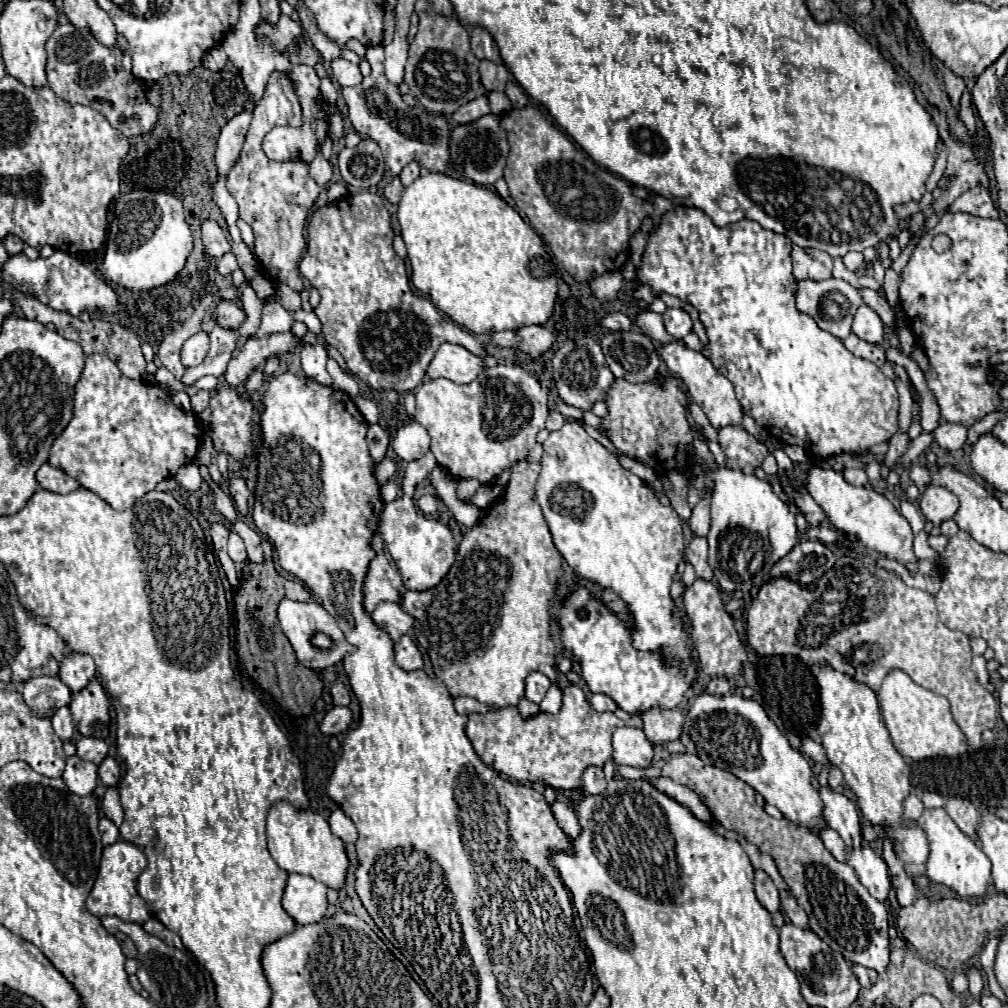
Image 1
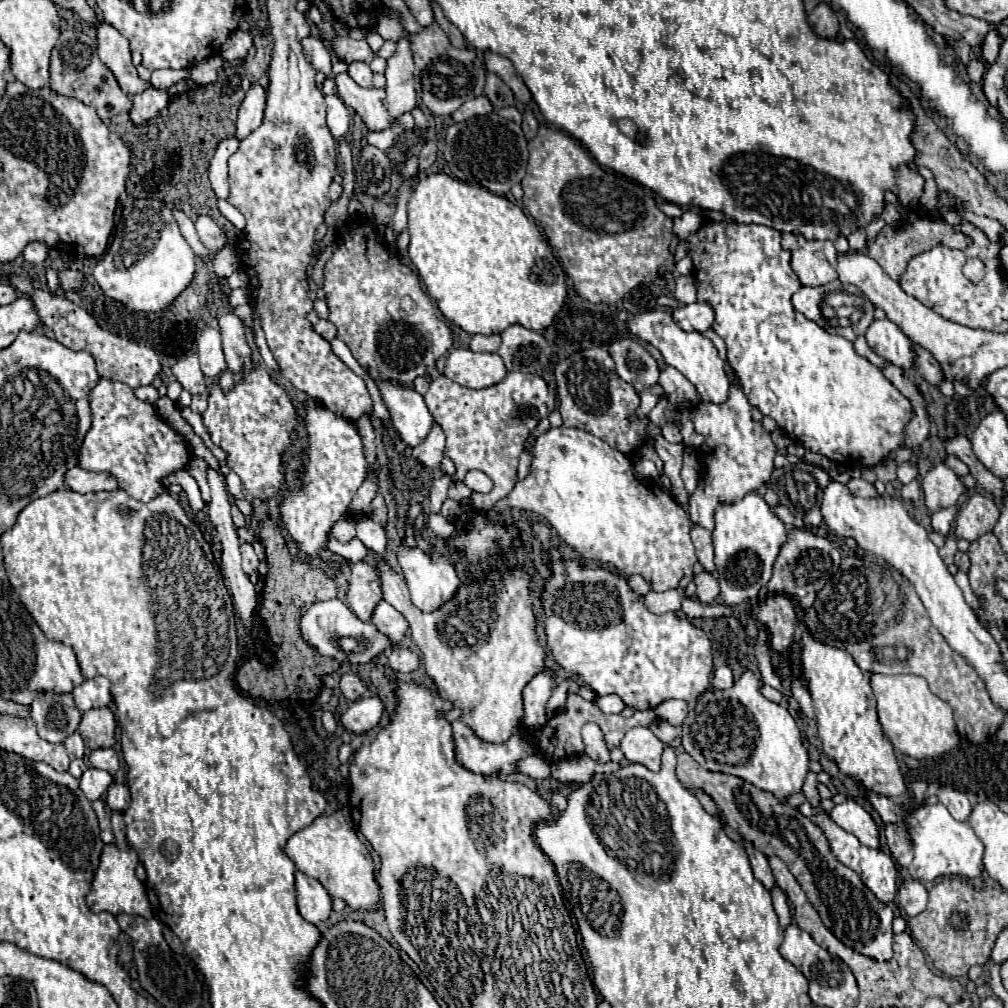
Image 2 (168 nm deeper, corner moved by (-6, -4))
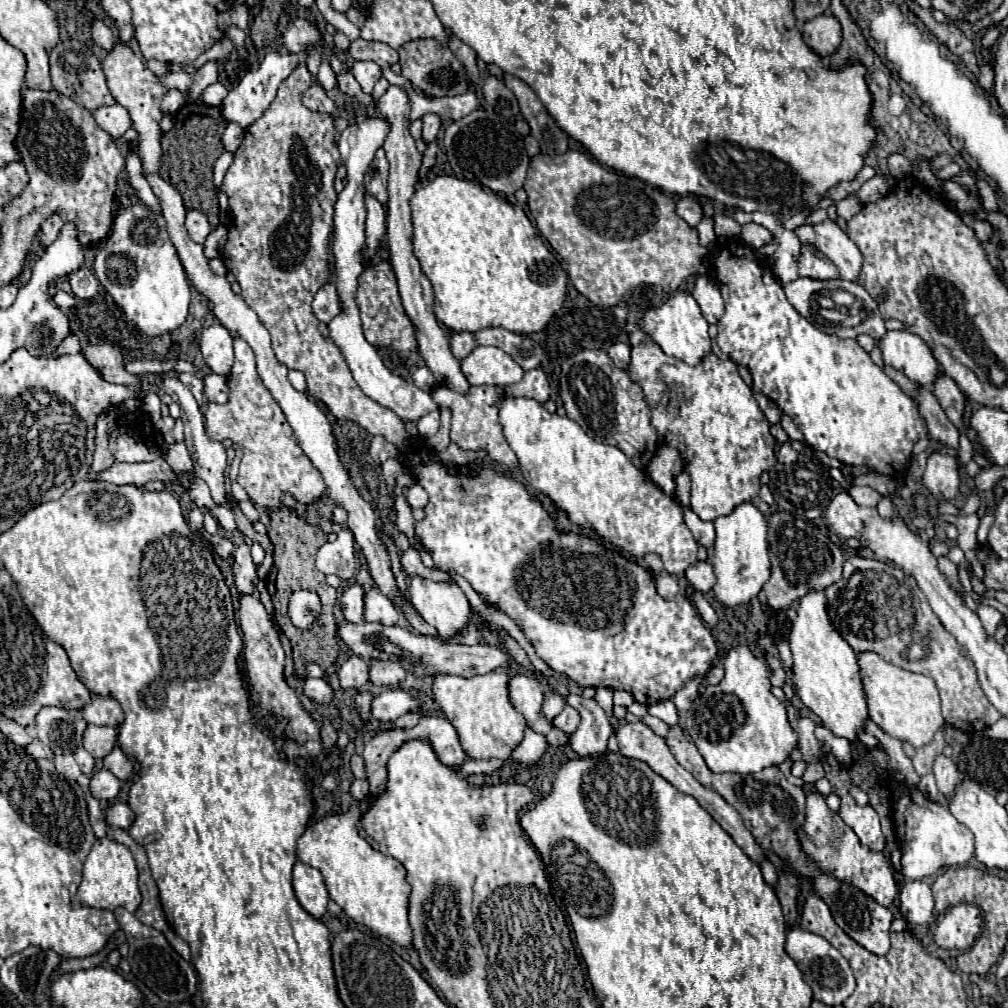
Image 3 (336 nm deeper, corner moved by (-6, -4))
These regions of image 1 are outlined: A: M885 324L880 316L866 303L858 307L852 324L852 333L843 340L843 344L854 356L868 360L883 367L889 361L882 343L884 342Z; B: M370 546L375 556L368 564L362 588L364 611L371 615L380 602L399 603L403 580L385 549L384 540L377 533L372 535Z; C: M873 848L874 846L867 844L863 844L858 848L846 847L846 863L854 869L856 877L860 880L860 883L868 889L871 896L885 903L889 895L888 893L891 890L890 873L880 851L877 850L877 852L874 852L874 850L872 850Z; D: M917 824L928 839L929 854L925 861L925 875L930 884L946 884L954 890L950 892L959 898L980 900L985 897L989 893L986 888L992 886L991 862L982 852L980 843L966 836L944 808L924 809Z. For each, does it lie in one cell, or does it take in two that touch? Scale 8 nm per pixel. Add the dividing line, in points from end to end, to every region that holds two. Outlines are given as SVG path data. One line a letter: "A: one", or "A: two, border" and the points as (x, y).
A: two, border (852, 333), (866, 341), (881, 345)
B: one
C: one
D: one

